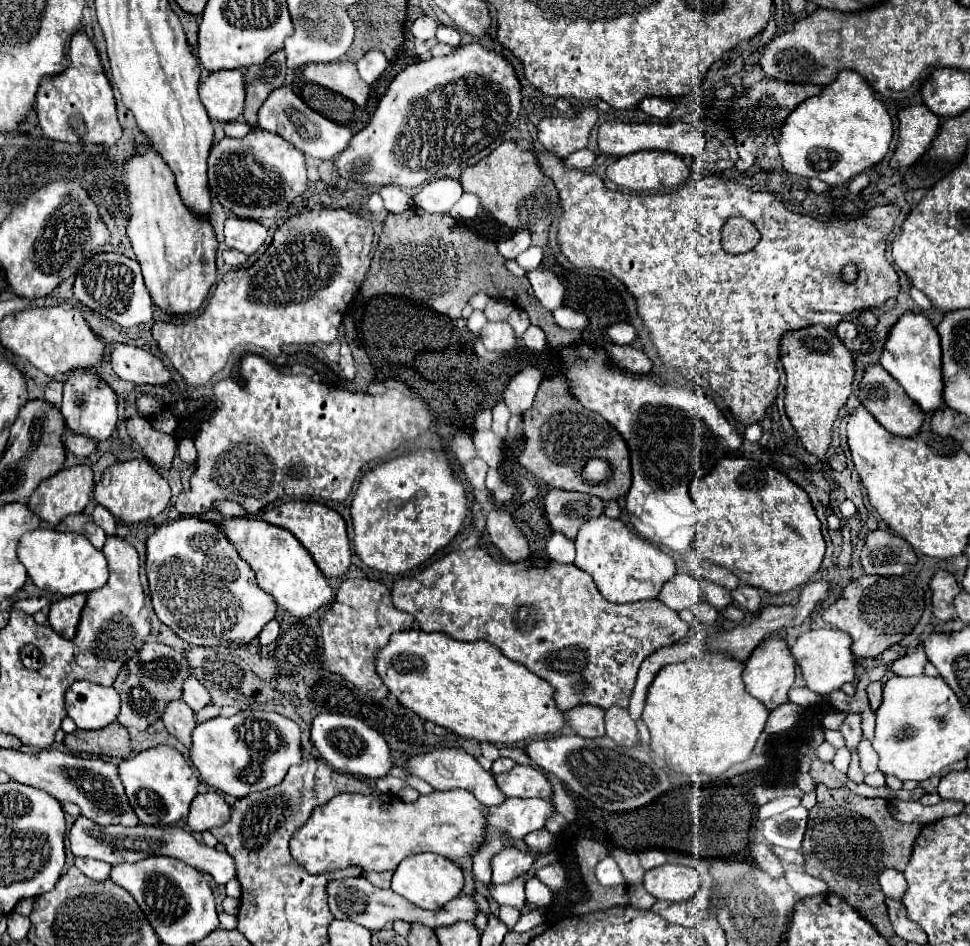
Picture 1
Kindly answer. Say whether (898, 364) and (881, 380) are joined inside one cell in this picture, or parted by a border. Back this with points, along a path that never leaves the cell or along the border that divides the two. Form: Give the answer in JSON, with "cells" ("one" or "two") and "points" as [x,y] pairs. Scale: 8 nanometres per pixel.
{"cells":"two","points":[[879,363],[902,385],[902,388],[904,388],[906,394],[926,413]]}

